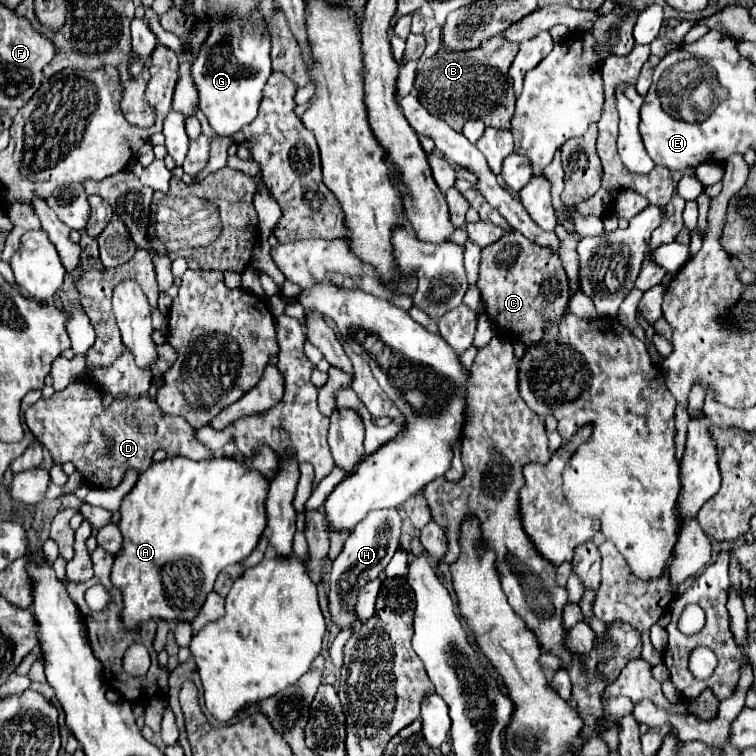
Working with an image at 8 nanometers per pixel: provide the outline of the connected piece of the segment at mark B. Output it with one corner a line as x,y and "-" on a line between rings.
501,35
491,37
477,49
449,51
441,49
429,57
417,71
415,89
421,105
435,117
447,121
455,131
461,131
463,121
481,119
487,127
509,129
515,107
511,79
507,71
519,51
517,43
507,43

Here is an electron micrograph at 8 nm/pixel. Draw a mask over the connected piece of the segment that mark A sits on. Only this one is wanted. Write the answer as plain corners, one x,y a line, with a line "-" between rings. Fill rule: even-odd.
223,455
209,461
173,457
153,463
143,471
135,487
121,501
119,529
123,533
123,547
115,555
111,569
111,583
123,595
123,627
131,631
149,619
193,623
205,597
213,591
219,571
227,565
245,561
255,549
265,529
267,491
269,481
259,471

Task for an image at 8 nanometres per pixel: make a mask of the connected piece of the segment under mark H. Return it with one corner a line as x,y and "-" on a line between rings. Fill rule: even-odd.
395,507
371,511
371,515
367,515
347,537
339,557
333,561
331,591
329,591
329,611
333,621
341,629
349,627
355,621
355,613
353,613
355,595
367,581
379,579
383,575
395,549
399,547
399,537
401,537
401,515

